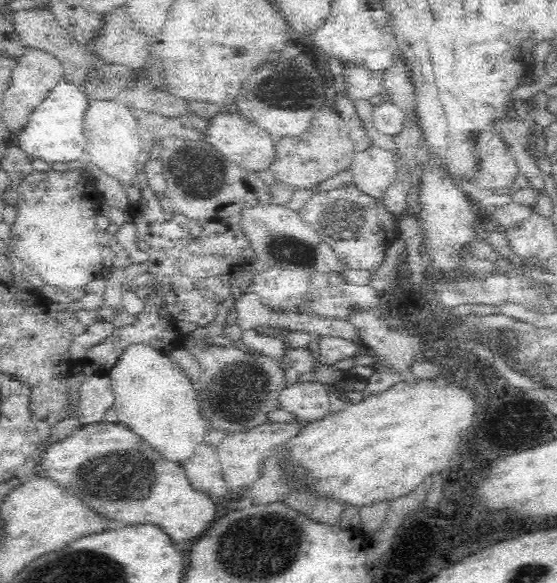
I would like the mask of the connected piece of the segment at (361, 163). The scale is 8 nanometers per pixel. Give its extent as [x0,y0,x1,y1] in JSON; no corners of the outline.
[348,143,397,199]

